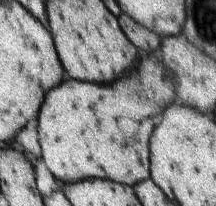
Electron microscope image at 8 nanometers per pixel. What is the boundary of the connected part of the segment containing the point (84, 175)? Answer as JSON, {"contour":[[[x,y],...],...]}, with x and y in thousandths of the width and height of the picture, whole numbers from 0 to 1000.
{"contour":[[[690,262],[634,350],[523,408],[301,388],[227,437],[167,573],[199,786],[273,893],[477,869],[616,908],[694,864],[681,689],[718,544],[745,553],[819,485],[801,369],[745,286]]]}

